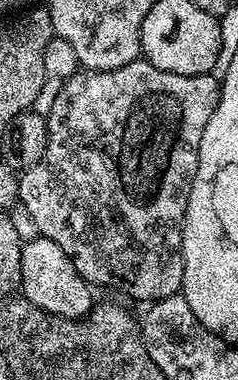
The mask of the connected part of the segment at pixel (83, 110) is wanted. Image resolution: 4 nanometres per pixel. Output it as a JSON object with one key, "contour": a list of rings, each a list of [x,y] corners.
{"contour":[[[138,58],[127,62],[127,66],[119,66],[115,70],[90,72],[78,70],[69,80],[64,81],[55,98],[55,106],[51,106],[47,117],[47,150],[35,166],[20,173],[17,182],[17,199],[20,207],[35,218],[35,226],[40,235],[51,238],[55,246],[60,246],[63,254],[71,258],[71,266],[79,270],[79,274],[90,286],[114,288],[133,300],[152,302],[181,292],[183,282],[183,254],[181,253],[181,235],[187,214],[187,202],[191,194],[191,182],[195,178],[195,170],[199,162],[199,138],[203,138],[203,129],[211,122],[211,114],[221,97],[221,86],[218,77],[212,74],[204,76],[184,76],[171,74],[167,70],[159,70],[151,61]]]}

